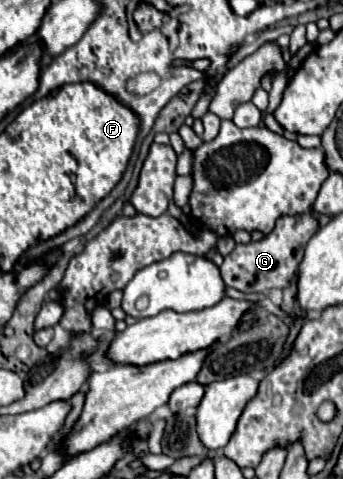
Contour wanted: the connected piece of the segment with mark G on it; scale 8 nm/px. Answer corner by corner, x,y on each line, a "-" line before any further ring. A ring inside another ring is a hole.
310,212
278,218
274,230
266,234
262,240
236,244
236,248
228,256
224,256
224,262
220,266
222,278
226,280
228,286
240,292
266,292
270,288
286,288
290,280
296,276
298,264
302,260
302,252
316,230
318,230
318,224

